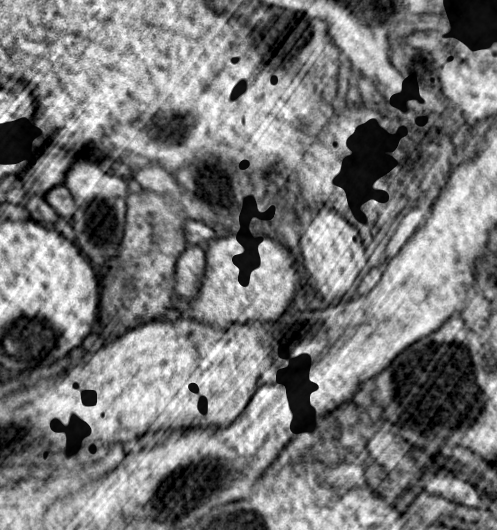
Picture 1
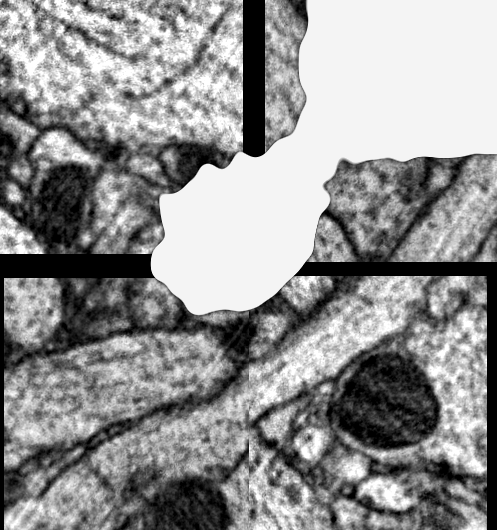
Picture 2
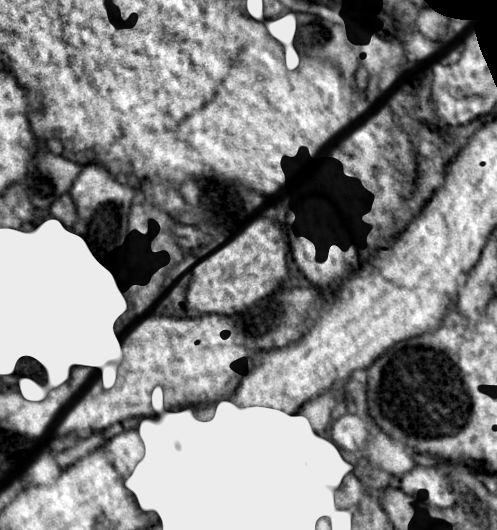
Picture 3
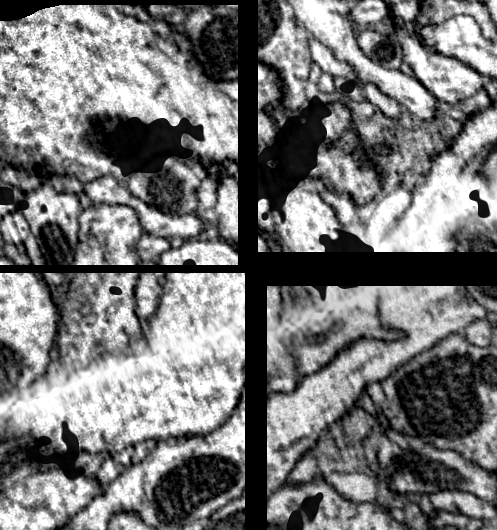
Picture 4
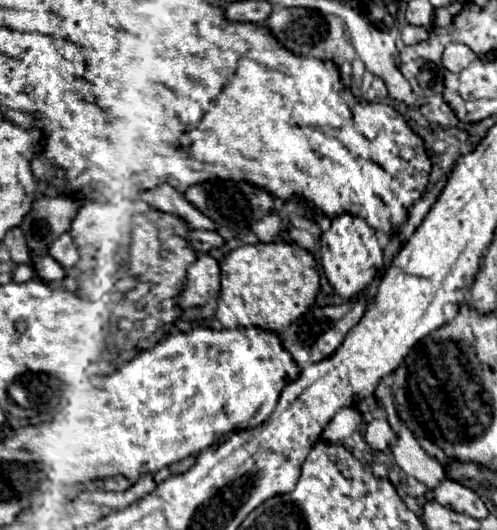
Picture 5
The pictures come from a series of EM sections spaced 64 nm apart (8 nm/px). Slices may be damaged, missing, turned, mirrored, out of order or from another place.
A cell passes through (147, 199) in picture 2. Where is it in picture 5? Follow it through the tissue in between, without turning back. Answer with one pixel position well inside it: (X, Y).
(205, 241)

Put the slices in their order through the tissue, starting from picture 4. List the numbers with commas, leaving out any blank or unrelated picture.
4, 1, 5, 3, 2

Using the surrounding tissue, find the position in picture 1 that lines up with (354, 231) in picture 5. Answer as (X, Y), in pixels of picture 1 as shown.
(338, 232)

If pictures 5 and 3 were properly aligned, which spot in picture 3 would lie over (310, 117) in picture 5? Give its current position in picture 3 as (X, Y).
(307, 126)

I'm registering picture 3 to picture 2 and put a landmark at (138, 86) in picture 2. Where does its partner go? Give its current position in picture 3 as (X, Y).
(160, 120)

